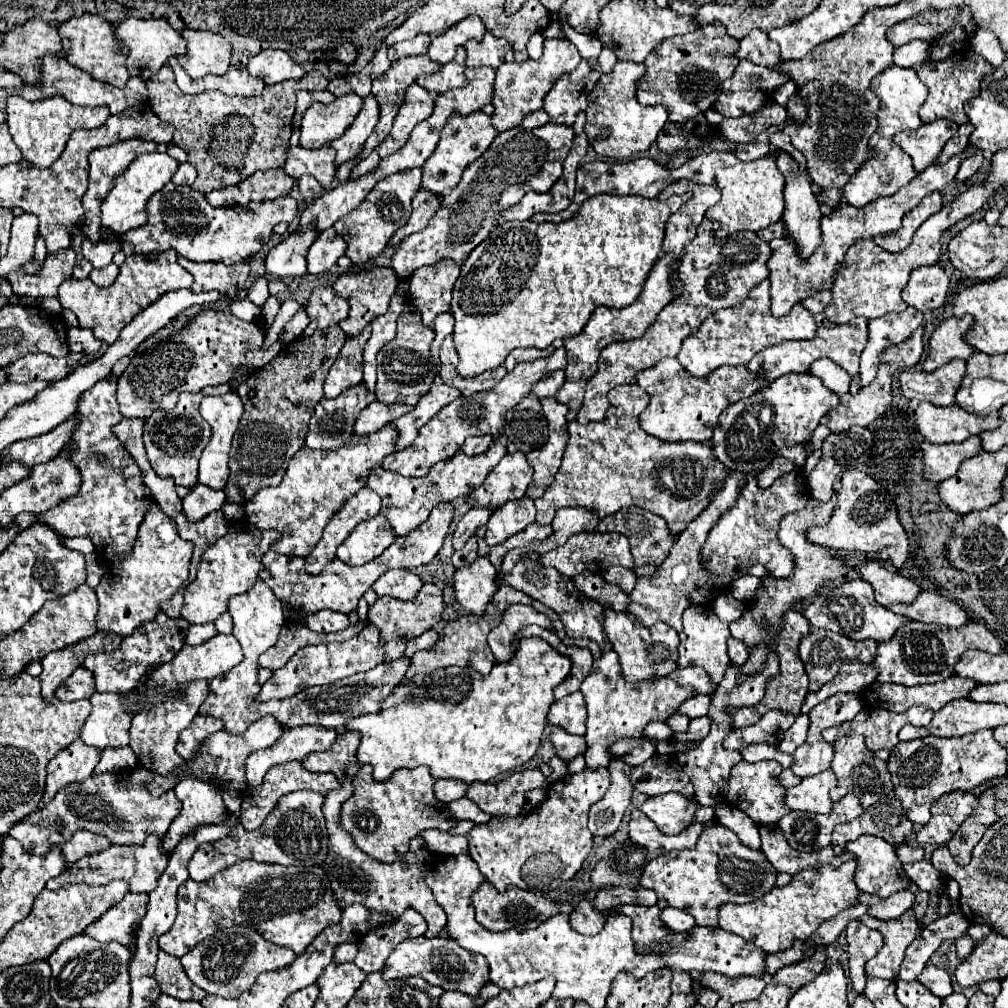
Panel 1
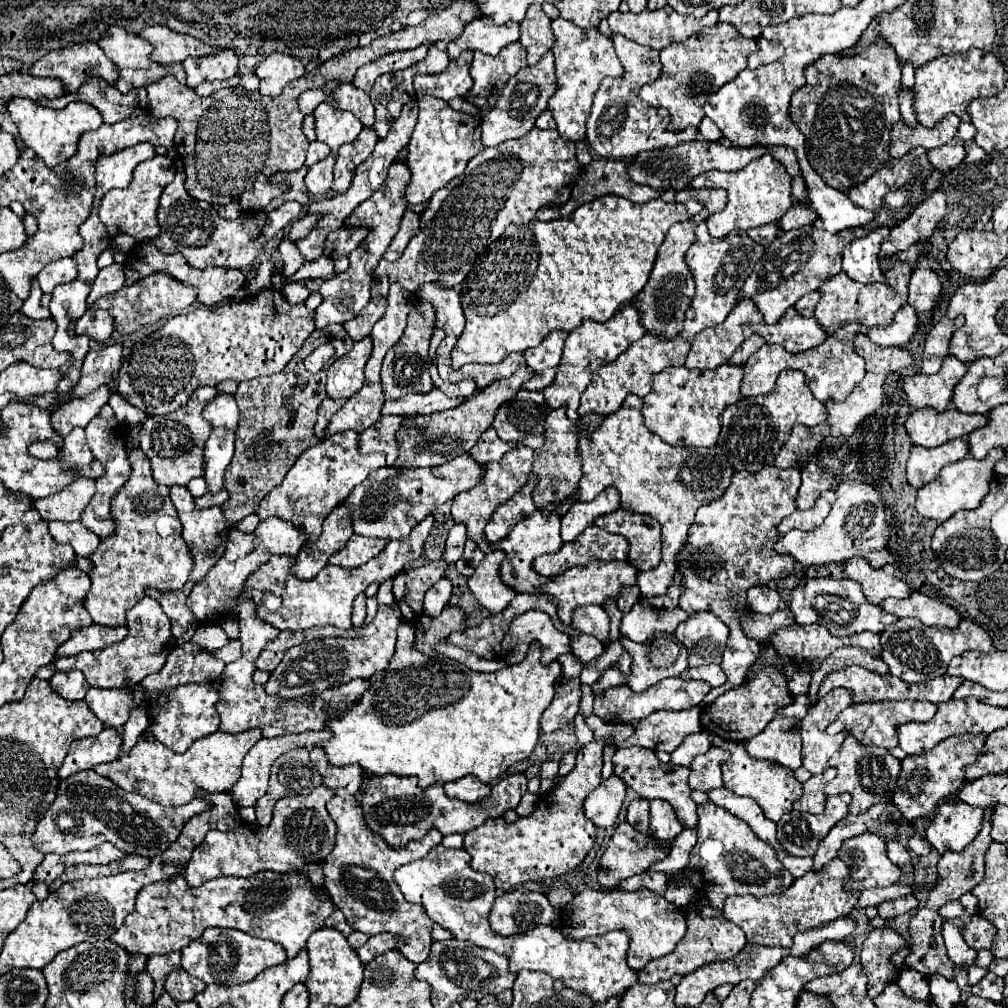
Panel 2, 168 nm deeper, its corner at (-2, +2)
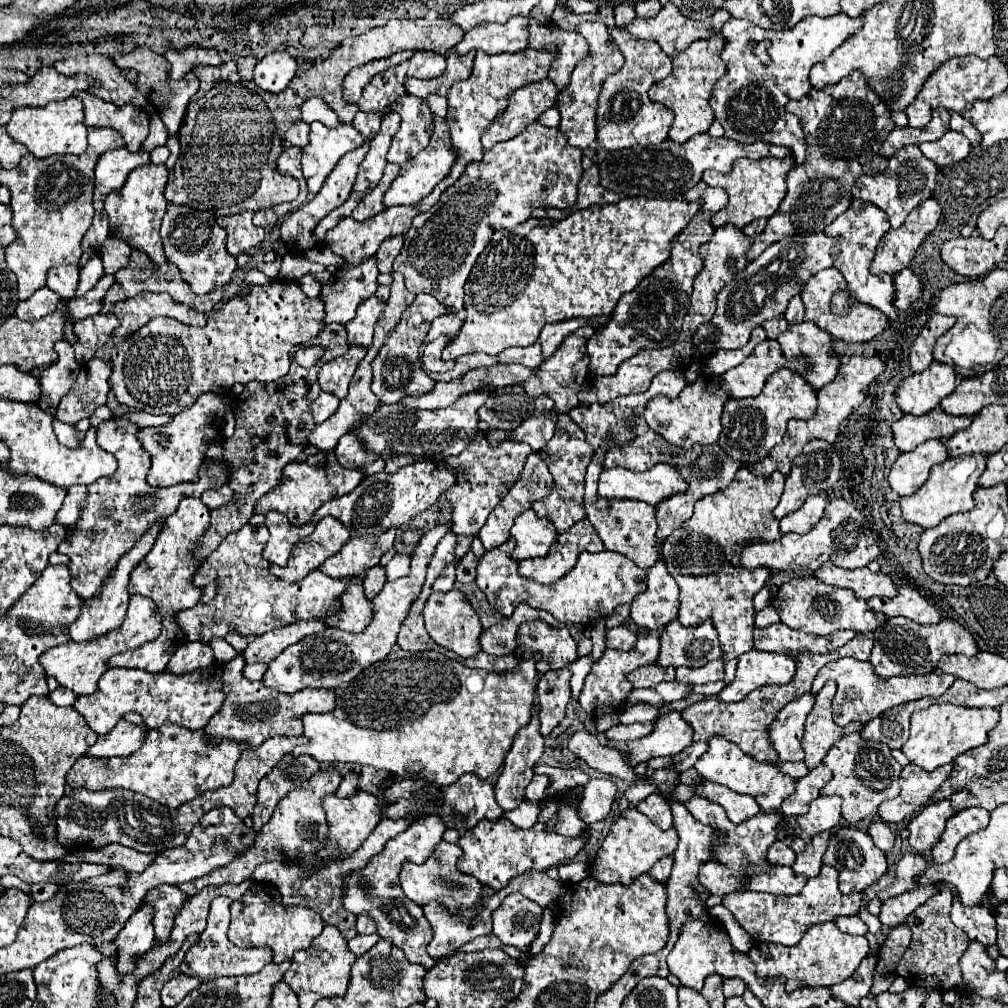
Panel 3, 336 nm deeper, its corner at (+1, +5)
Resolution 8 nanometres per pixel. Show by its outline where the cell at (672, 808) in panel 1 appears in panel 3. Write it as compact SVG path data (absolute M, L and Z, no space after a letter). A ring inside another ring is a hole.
M651 794L643 802L637 804L637 810L645 814L653 824L657 824L661 830L667 830L673 826L673 816L671 816L671 806L667 800L663 800L661 794Z

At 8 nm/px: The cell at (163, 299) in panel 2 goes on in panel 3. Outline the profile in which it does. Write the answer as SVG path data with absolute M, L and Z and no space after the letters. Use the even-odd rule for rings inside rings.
M143 292L135 298L127 298L123 302L117 302L113 306L113 314L119 318L121 326L113 332L113 336L129 336L135 330L139 330L143 324L147 324L153 318L167 316L175 318L189 326L205 326L207 316L203 312L187 310L187 306L179 306L171 300L169 294L151 294Z

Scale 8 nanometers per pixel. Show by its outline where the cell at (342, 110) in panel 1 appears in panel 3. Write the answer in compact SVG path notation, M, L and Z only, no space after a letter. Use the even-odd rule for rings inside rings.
M313 122L309 130L309 144L303 148L301 156L309 192L317 194L339 158L363 144L365 138L353 126L339 124L337 128L327 128L321 122Z

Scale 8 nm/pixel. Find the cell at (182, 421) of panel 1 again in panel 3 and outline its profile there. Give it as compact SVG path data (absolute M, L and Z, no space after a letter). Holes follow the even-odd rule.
M203 394L199 402L187 408L183 414L177 414L167 426L163 428L143 428L139 438L143 448L151 454L151 470L147 476L147 484L155 488L167 488L181 482L197 482L199 462L205 458L207 446L215 440L223 426L223 412L227 406L227 398L217 394Z

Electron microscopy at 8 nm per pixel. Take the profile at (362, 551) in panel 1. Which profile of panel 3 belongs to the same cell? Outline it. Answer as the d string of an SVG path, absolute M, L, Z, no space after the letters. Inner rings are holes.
M389 530L381 536L363 536L351 538L341 552L327 558L319 570L331 578L353 578L363 570L379 564L379 558L393 546L395 530Z

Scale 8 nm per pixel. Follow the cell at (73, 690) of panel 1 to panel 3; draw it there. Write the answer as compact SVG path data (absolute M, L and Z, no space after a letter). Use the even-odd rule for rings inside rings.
M59 686L57 690L53 690L53 692L49 692L49 698L53 700L53 704L55 706L73 706L73 702L75 702L75 694L71 694L71 690L67 690L67 688L63 688L63 686Z

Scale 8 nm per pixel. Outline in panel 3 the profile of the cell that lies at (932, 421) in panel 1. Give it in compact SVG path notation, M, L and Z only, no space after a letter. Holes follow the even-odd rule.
M935 408L923 416L903 416L901 420L893 422L893 442L899 452L911 452L925 440L951 438L969 424L971 418L949 416L941 408Z

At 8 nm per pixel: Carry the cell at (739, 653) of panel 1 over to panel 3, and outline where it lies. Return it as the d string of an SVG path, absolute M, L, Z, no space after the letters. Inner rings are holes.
M741 466L725 490L703 496L695 504L693 516L663 542L663 562L681 588L679 622L683 626L697 626L707 618L713 620L725 660L725 684L735 676L739 656L753 650L753 598L769 578L769 570L763 568L739 570L739 554L747 544L781 538L779 522L771 512L779 504L783 482L785 476L781 472L769 478L755 478Z

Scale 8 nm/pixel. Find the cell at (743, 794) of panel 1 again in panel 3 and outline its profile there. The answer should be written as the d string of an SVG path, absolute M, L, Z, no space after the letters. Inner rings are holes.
M711 738L709 750L697 760L695 770L703 780L723 784L739 794L749 794L757 800L761 810L779 810L781 802L795 792L795 780L787 778L777 766L767 766L767 762L755 762L739 750L739 746L727 742L725 738Z

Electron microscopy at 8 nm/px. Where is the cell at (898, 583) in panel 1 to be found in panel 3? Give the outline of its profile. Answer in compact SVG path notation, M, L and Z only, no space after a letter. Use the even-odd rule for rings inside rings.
M821 566L813 576L825 584L839 586L839 588L849 588L857 598L869 600L873 596L895 596L895 584L891 582L889 576L883 572L871 572L869 568L857 568L857 570L845 570L839 566Z

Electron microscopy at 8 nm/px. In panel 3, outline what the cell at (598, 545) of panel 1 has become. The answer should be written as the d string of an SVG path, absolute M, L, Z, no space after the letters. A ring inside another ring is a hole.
M589 520L577 522L571 530L557 536L555 544L551 546L549 554L543 558L531 558L519 562L519 574L523 578L541 582L541 584L553 584L561 580L577 562L577 556L583 550L589 552L601 552L605 546L601 538L595 534L595 528Z

